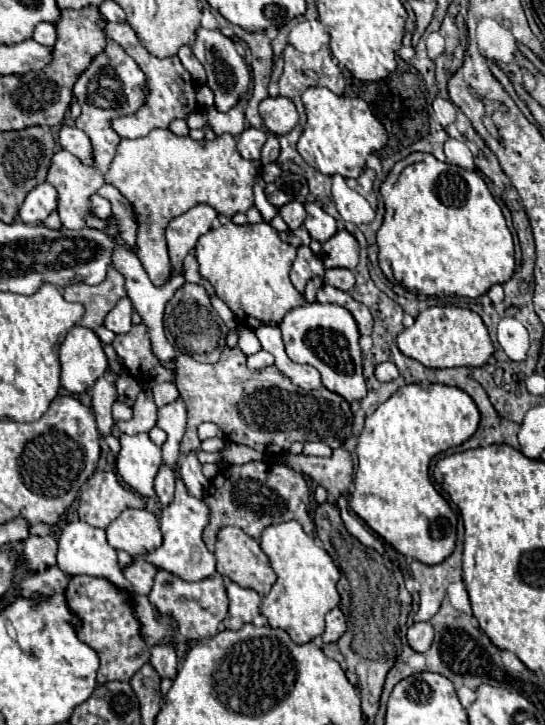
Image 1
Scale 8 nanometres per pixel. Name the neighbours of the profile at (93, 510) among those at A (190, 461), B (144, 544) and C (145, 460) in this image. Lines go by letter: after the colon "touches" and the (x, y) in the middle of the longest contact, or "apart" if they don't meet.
A: apart
B: touches (122, 511)
C: touches (129, 486)

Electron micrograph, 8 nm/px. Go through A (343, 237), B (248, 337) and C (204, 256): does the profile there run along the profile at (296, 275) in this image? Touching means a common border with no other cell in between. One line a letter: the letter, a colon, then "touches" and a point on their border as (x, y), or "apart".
A: touches (321, 261)
B: apart
C: touches (289, 274)

